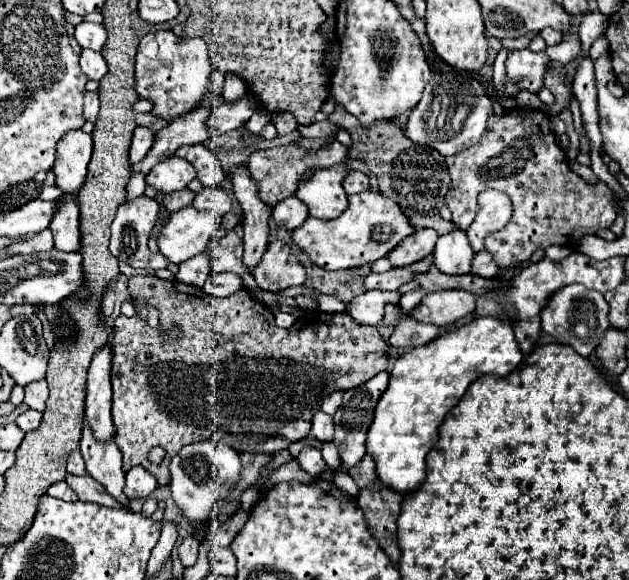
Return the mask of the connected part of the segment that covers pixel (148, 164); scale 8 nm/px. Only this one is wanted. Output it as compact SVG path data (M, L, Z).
M199 106L195 108L195 112L189 112L187 116L179 116L179 120L173 120L167 128L159 130L155 134L155 142L147 152L147 156L131 166L133 174L149 174L155 164L173 156L181 146L203 144L209 138L209 130L207 130L209 114L211 108Z

